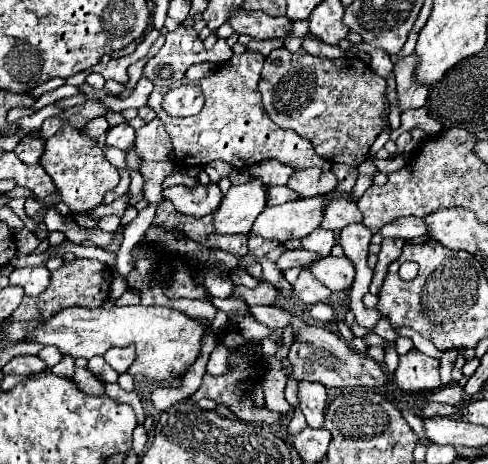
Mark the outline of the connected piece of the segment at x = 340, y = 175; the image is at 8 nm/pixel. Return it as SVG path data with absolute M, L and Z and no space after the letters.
M333 164L331 172L333 172L333 174L337 176L337 180L339 180L335 192L337 192L337 194L349 194L351 188L353 188L353 184L355 184L355 180L357 180L357 176L359 176L357 168L355 168L355 166L347 166L347 164Z

